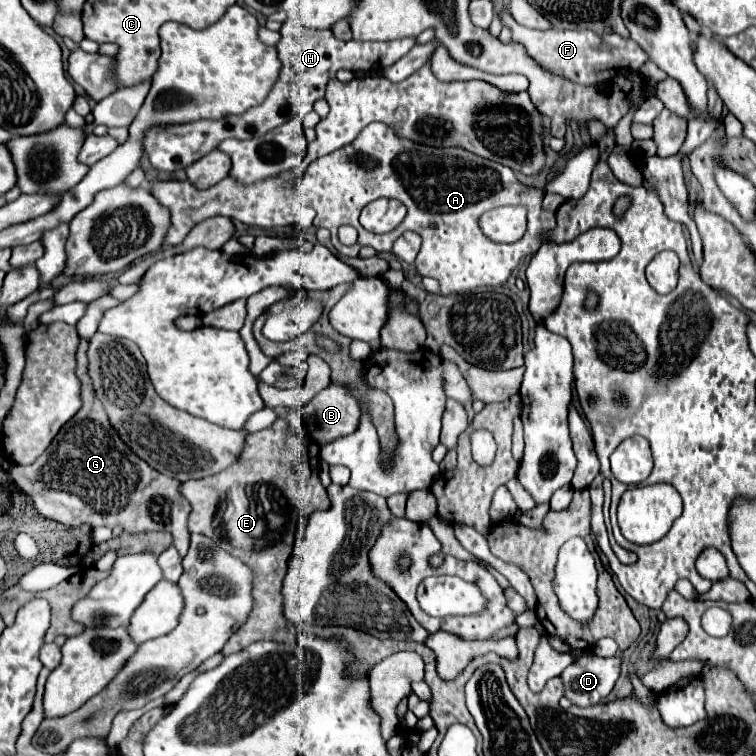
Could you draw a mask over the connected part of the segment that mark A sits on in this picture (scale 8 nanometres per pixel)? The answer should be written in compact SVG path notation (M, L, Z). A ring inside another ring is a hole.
M384 122L368 124L354 142L314 160L300 180L300 202L316 210L314 226L328 228L334 248L350 258L356 258L362 246L390 252L392 242L404 232L398 226L388 234L374 234L360 226L360 210L376 198L396 198L410 204L410 230L422 238L416 270L420 276L438 280L442 296L504 284L520 260L532 256L542 246L540 232L557 225L554 214L542 208L544 192L518 182L508 166L468 154L464 148L436 148L400 138ZM506 204L522 204L528 208L528 230L516 244L496 244L478 226L480 214ZM342 224L358 230L358 242L354 246L340 244L338 228Z

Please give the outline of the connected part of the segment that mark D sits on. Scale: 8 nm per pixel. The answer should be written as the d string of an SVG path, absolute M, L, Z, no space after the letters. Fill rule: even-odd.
M584 654L560 674L564 682L564 696L582 708L598 704L612 692L614 682L620 676L620 664L620 654L612 658Z

